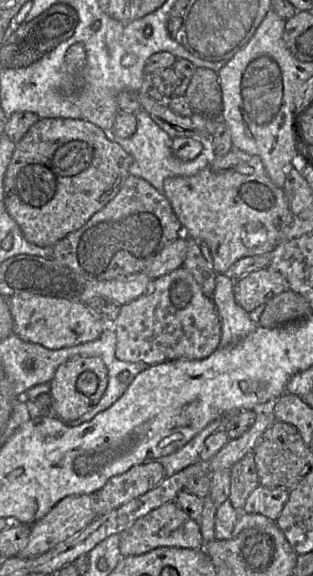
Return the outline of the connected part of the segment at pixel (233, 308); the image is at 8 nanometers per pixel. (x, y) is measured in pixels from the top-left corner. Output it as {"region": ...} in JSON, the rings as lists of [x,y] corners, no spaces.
{"region":[[[216,272],[215,289],[211,297],[221,325],[219,347],[234,344],[252,333],[258,326],[234,299],[234,279]]]}

